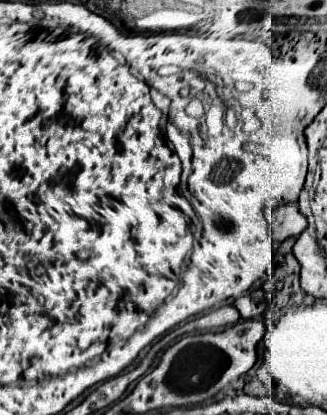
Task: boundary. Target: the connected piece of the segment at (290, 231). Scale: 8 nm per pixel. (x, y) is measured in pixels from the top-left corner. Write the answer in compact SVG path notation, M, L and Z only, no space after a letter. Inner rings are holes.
M289 202L273 210L273 240L283 242L289 236L299 236L307 228L307 218L299 212L297 202Z

